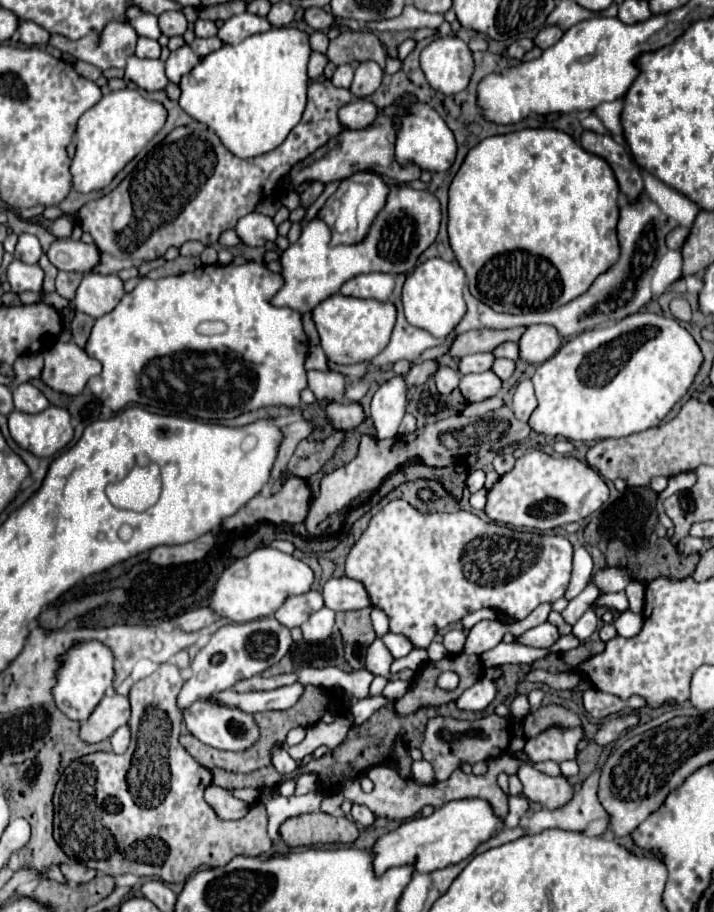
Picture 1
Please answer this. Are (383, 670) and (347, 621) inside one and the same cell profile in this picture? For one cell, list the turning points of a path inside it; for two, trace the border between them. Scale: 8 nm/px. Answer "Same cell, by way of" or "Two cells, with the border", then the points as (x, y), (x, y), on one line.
Two cells, with the border (366, 669), (366, 653), (369, 649), (369, 646), (376, 640), (377, 636)

